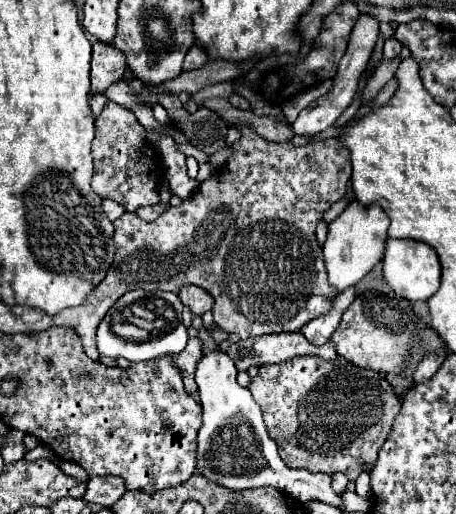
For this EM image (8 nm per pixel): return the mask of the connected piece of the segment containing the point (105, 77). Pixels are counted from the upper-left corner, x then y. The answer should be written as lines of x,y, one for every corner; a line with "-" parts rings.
97,41
91,59
91,93
103,93
111,83
125,77
125,55
113,45

